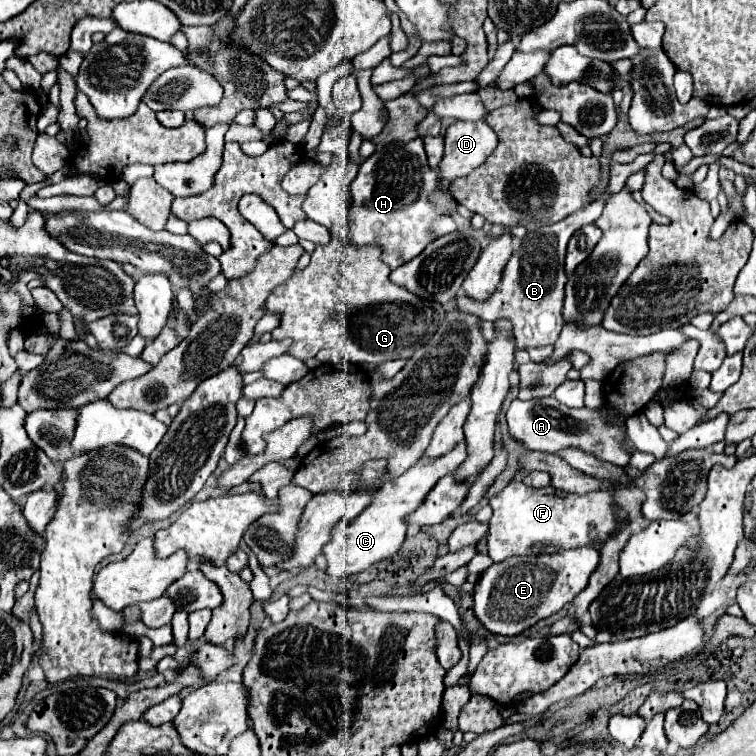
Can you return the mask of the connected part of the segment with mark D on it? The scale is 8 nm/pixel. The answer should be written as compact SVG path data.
M453 122L445 132L445 156L439 164L445 182L469 174L483 164L497 146L495 130L485 122Z

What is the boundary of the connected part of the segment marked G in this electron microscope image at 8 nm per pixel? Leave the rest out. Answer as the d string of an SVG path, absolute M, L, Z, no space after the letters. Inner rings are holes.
M349 228L350 240L345 240L341 236L331 236L329 244L319 244L311 256L311 264L305 268L305 270L299 270L291 280L287 280L287 284L281 284L279 288L273 290L273 294L267 298L265 302L265 312L269 314L279 314L281 316L281 324L277 326L271 332L273 340L283 340L283 338L293 338L293 348L289 350L295 358L299 360L307 360L307 358L313 358L321 348L335 348L339 350L339 354L351 362L351 364L381 364L385 360L395 360L395 358L411 358L415 354L417 348L421 348L423 344L427 344L427 340L431 340L431 336L437 332L439 324L443 322L443 316L445 316L445 310L441 304L433 304L433 302L427 302L427 300L421 300L417 298L415 294L407 292L405 288L393 284L389 280L389 266L383 264L379 260L379 248L359 248L359 246L353 246L353 238L351 238L351 228Z

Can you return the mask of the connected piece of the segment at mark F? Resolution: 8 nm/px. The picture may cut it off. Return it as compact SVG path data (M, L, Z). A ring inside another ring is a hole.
M513 478L497 496L489 500L493 513L489 520L489 557L493 562L501 562L509 556L535 556L535 554L553 554L559 550L569 550L569 548L579 548L585 544L591 544L595 540L603 542L613 530L615 530L615 514L613 514L613 504L619 504L627 520L635 528L643 528L643 516L641 516L641 502L643 502L643 492L635 488L615 488L615 496L611 492L591 492L585 496L575 496L569 492L561 492L553 486L549 488L531 488L521 482L521 478Z

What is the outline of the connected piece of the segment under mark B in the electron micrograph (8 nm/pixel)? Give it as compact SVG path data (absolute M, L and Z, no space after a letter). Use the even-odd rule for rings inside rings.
M668 142L659 143L652 153L640 155L633 162L620 164L611 162L611 182L609 188L603 196L599 196L595 202L591 202L587 208L551 224L551 226L541 226L533 232L527 232L527 236L523 238L521 246L513 252L511 260L505 264L503 268L503 278L501 284L497 288L495 294L491 294L485 302L477 302L471 298L459 298L459 310L465 310L469 314L481 316L483 320L489 322L499 322L499 320L507 320L513 326L513 340L517 348L531 348L531 346L547 346L553 344L557 340L557 334L561 332L563 326L563 316L561 316L561 308L563 308L563 296L565 296L565 250L567 250L567 242L569 238L575 234L575 230L579 230L585 224L591 224L597 220L597 216L603 210L603 202L611 196L617 194L619 190L623 190L625 180L643 169L651 162L655 154L664 154L672 148Z

